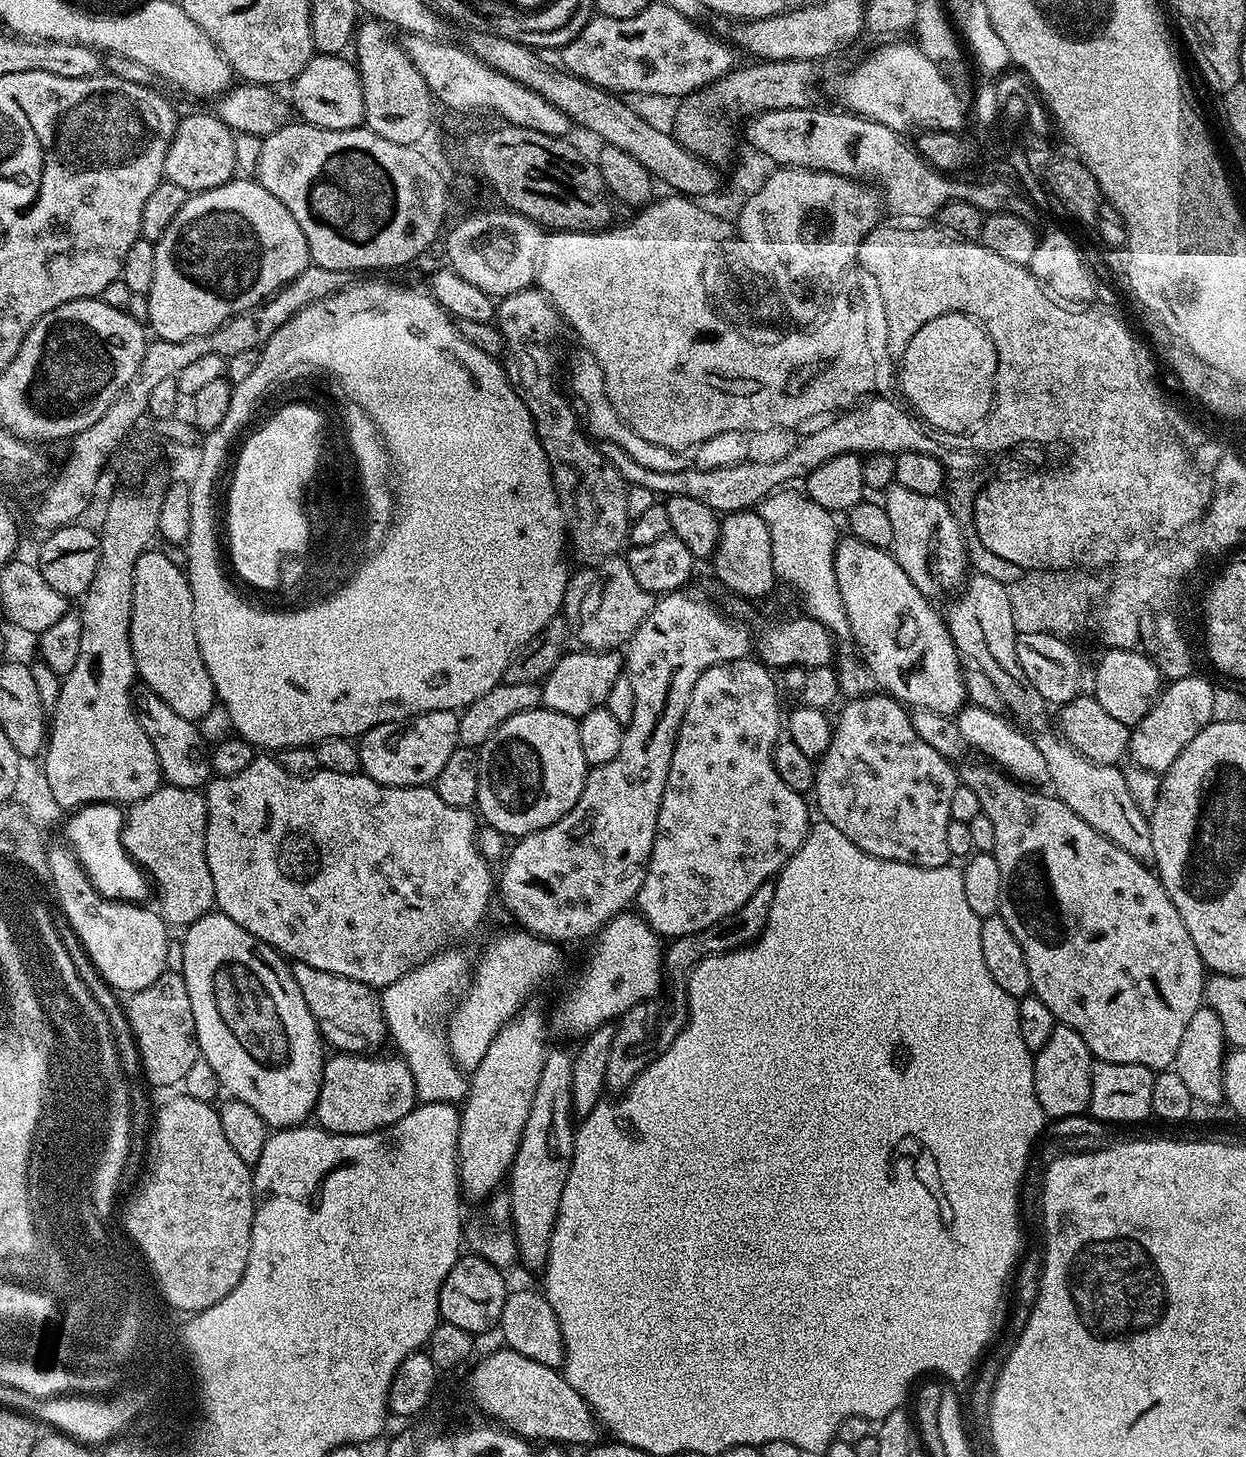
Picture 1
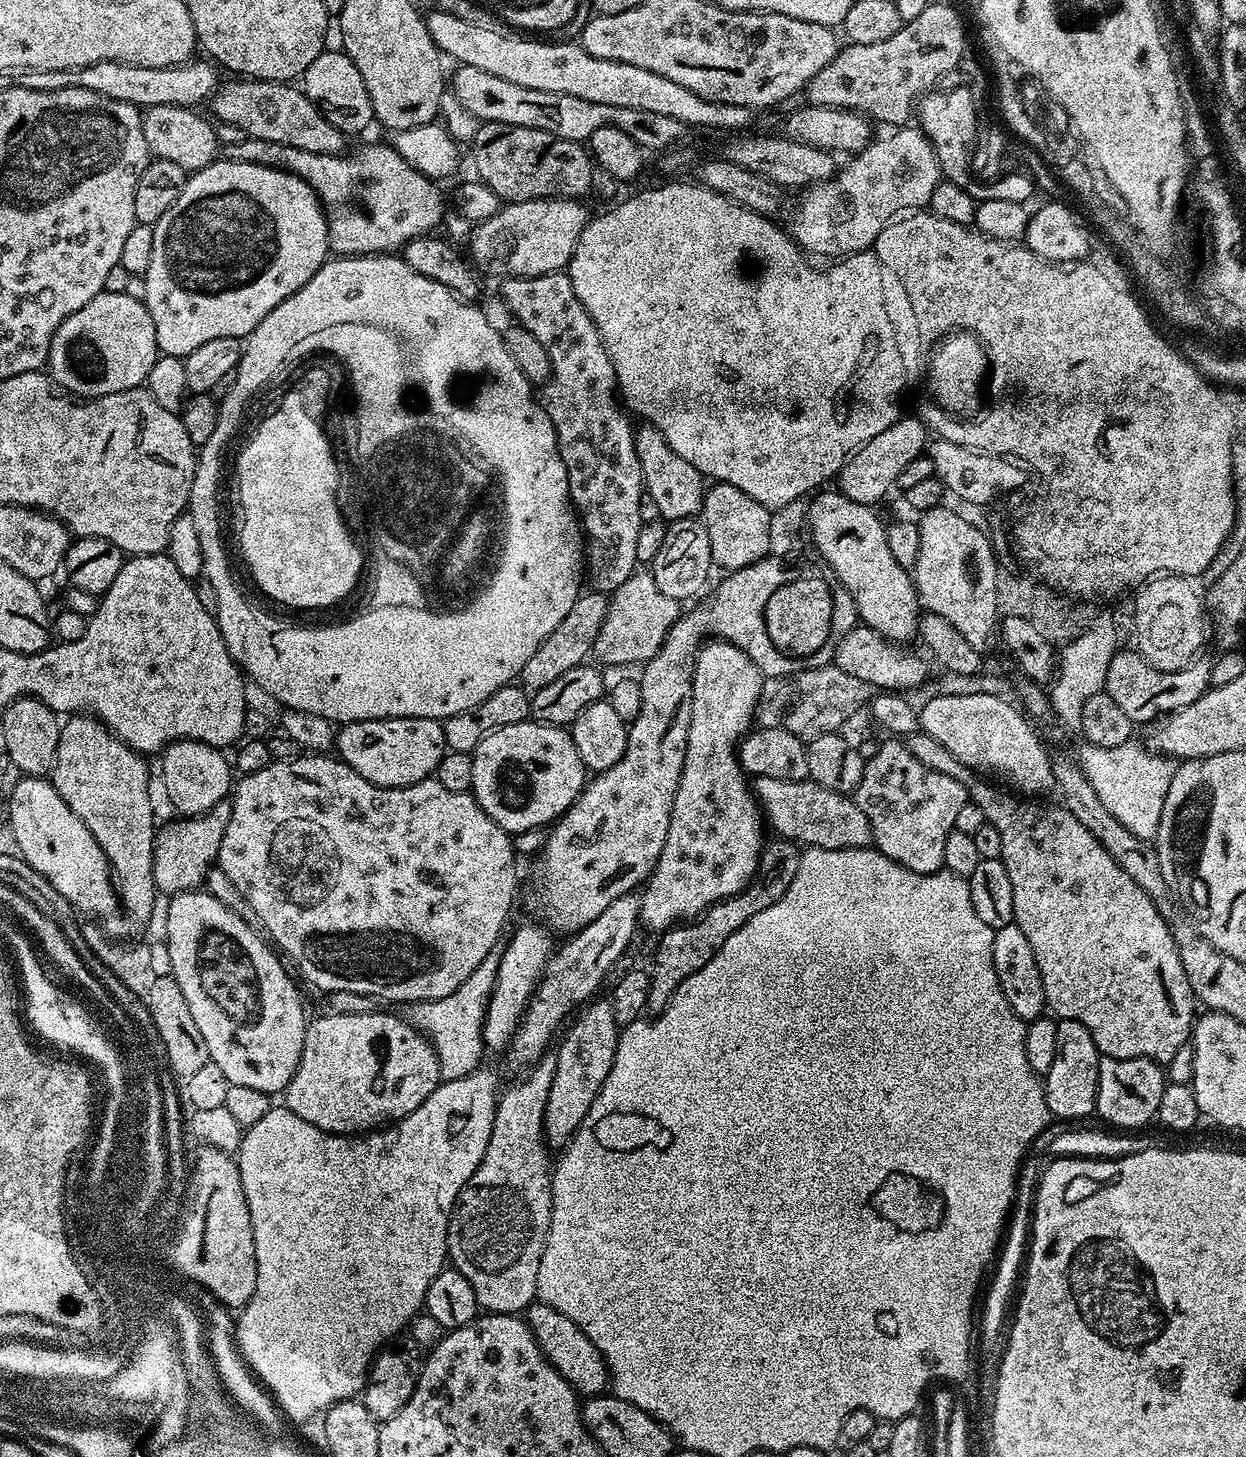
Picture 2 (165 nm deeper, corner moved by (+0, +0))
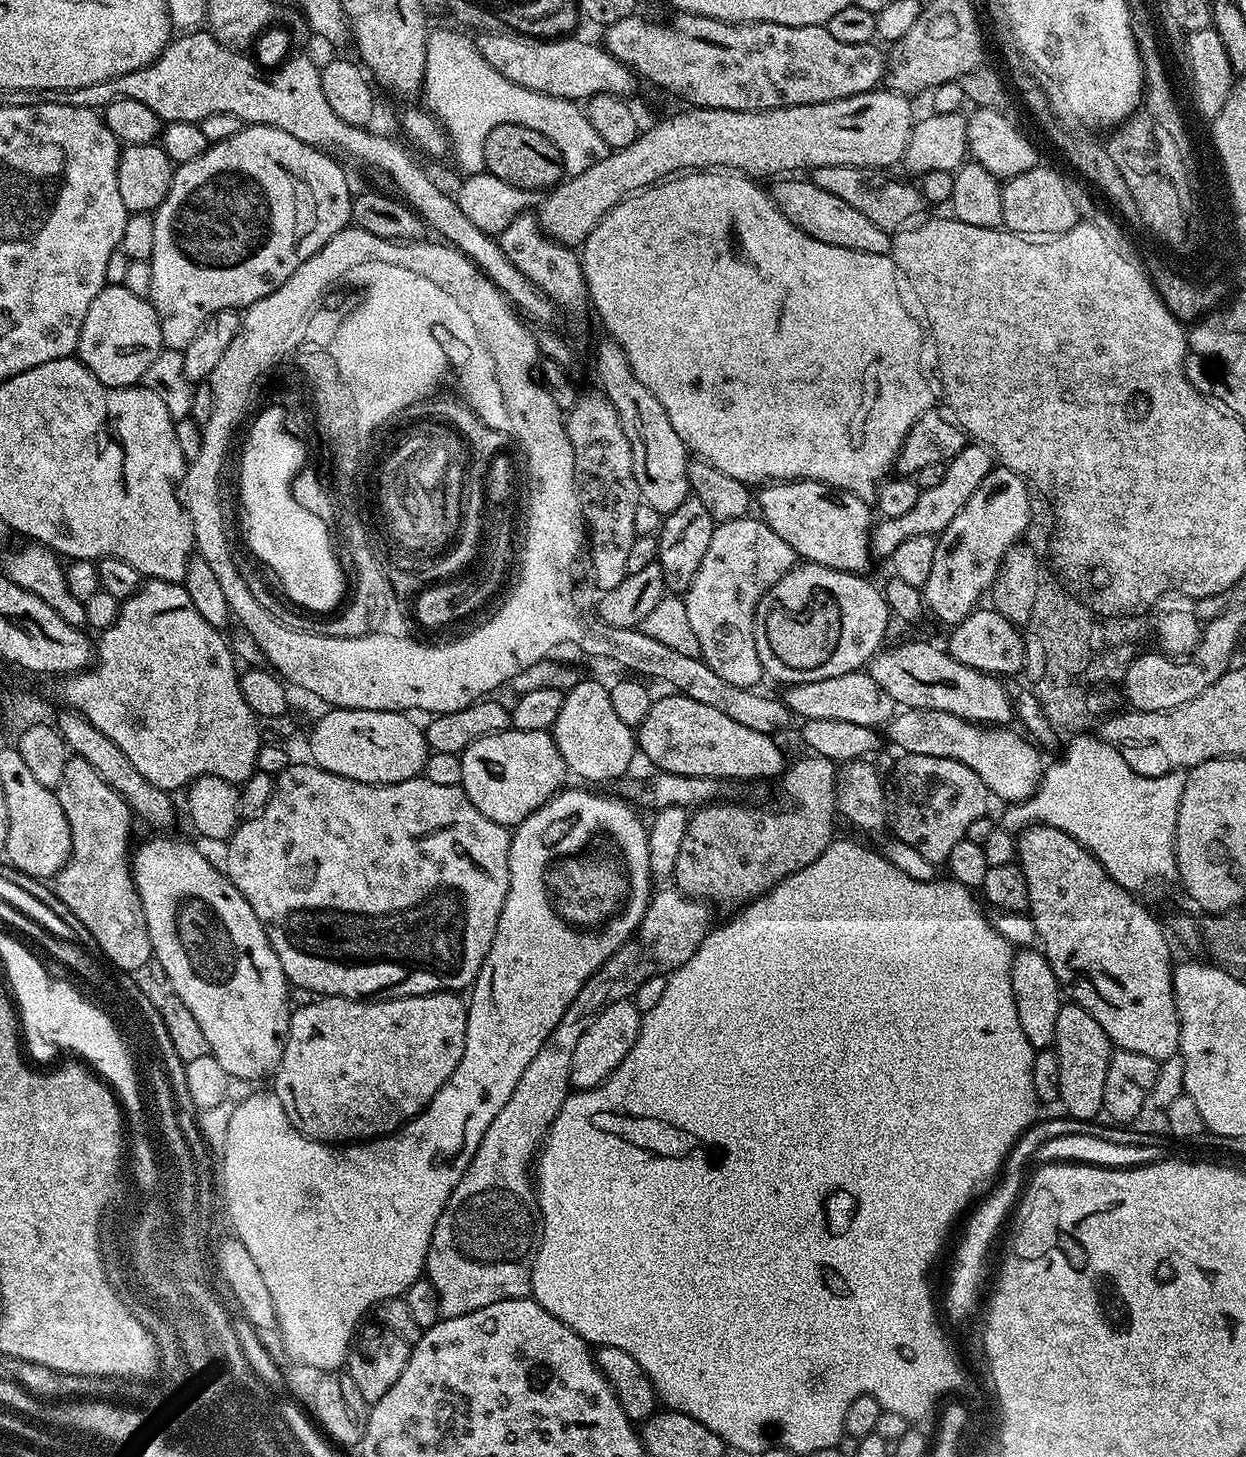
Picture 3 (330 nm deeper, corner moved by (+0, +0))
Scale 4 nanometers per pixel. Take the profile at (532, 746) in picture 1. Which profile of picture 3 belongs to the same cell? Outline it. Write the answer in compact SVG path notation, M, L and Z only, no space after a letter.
M509 727L506 732L495 732L478 738L466 751L461 752L462 787L490 822L515 826L534 810L543 806L551 796L565 787L564 776L569 775L562 754L551 731L518 730Z

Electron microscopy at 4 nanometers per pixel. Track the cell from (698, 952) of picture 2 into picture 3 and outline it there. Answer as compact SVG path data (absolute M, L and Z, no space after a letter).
M808 754L805 755L805 757L805 760L800 760L797 764L789 763L782 777L785 794L792 800L800 800L793 808L780 808L775 812L772 808L755 808L752 804L722 804L723 802L713 802L697 807L695 811L689 815L688 825L686 826L686 838L682 838L682 846L678 850L678 859L674 862L674 884L679 891L683 892L685 896L691 896L694 900L707 902L712 906L717 904L720 908L739 910L743 908L744 905L752 903L753 900L760 899L764 893L768 892L775 884L783 882L790 874L802 870L802 866L810 866L810 862L814 862L814 858L818 858L818 854L822 854L822 850L826 850L831 846L834 837L837 835L836 773L838 766L832 760L827 760L821 756Z

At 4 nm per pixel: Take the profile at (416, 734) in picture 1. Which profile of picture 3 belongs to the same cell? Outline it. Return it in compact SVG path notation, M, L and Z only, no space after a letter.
M332 708L308 736L311 763L330 774L367 784L397 784L421 775L430 749L424 730L409 723L403 712Z

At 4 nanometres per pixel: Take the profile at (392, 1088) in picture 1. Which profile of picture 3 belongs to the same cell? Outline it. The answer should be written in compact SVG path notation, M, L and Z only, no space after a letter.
M431 992L425 996L398 996L395 998L372 998L367 1002L364 1000L347 1000L344 996L326 996L323 998L313 999L310 1006L302 1006L295 1009L288 1017L288 1036L284 1040L284 1049L282 1050L282 1058L280 1063L276 1065L274 1079L274 1091L278 1102L282 1102L282 1110L286 1110L286 1118L290 1118L290 1122L303 1136L309 1136L311 1140L323 1140L325 1142L363 1142L381 1136L387 1136L389 1132L396 1131L397 1128L407 1124L409 1120L413 1120L425 1106L434 1098L434 1094L438 1094L438 1090L442 1090L442 1086L450 1078L450 1074L454 1074L454 1070L458 1066L458 1062L462 1062L462 1050L466 1050L466 1026L468 1025L468 1006L462 999L459 1000L456 992Z

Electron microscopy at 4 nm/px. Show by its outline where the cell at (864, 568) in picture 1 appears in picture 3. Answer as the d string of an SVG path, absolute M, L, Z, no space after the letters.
M813 480L769 482L759 492L759 519L768 524L782 542L790 542L797 557L810 564L821 564L843 572L864 574L869 571L868 563L874 560L874 512L865 501L830 484L819 484Z

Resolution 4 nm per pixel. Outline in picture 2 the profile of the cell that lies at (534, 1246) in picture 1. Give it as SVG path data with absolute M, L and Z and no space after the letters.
M593 999L575 1013L574 1019L567 1025L568 1033L566 1028L559 1037L560 1045L558 1040L554 1048L554 1080L550 1082L550 1096L546 1098L544 1111L544 1138L547 1147L552 1150L563 1149L572 1139L576 1127L580 1125L582 1118L586 1118L586 1110L590 1110L598 1090L602 1090L602 1082L606 1082L610 1066L614 1064L621 1025L614 1018L611 999L600 999Z

